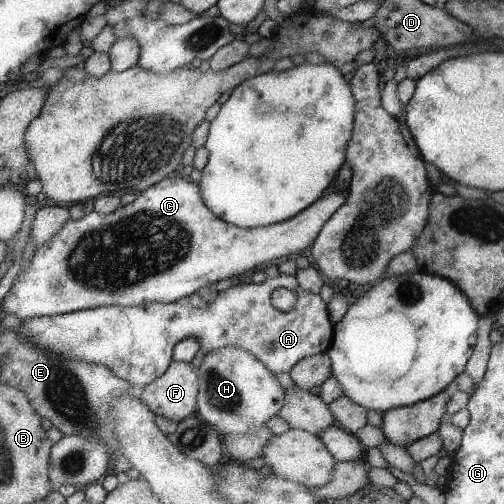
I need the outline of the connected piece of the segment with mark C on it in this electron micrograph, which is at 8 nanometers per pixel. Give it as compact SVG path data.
M182 175L169 176L152 186L152 190L144 190L134 204L122 206L114 214L106 216L95 210L79 221L70 220L49 244L36 249L36 254L24 274L15 281L17 285L13 294L8 294L8 298L4 300L4 308L6 313L16 313L24 320L96 309L102 306L102 288L104 306L116 304L122 307L138 307L152 302L181 302L200 288L209 287L216 280L240 275L246 270L256 268L256 264L270 264L270 260L302 252L308 244L315 243L320 230L331 219L332 214L344 205L348 196L349 187L346 190L336 189L334 194L326 194L308 206L303 213L296 214L296 217L288 221L268 227L242 229L218 218L203 202L199 187L190 179Z

